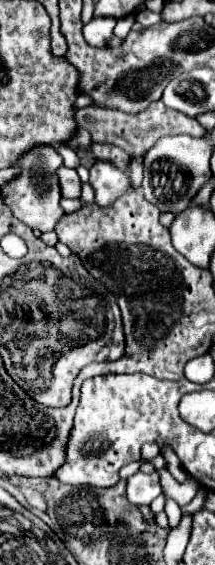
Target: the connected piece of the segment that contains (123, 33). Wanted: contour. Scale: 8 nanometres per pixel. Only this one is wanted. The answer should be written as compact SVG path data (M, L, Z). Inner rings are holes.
M134 16L119 19L113 31L114 35L120 38L125 38L132 29L132 26L135 21L136 19Z

